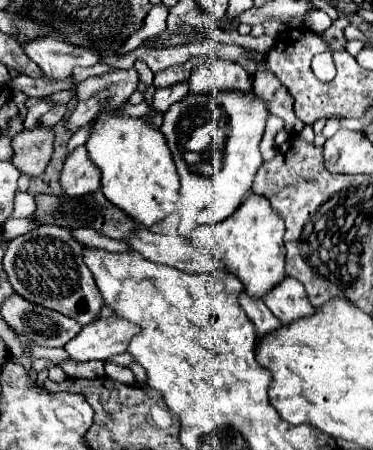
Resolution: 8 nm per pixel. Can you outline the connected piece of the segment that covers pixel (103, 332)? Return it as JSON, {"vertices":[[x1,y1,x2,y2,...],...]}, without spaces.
{"vertices":[[97,318,91,324,83,326,83,330,65,344,67,354,75,362,89,362,89,360,107,360,113,354,127,352,131,338,139,332,139,328,121,318]]}

